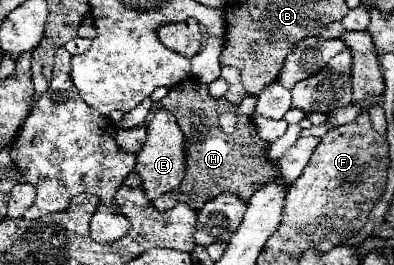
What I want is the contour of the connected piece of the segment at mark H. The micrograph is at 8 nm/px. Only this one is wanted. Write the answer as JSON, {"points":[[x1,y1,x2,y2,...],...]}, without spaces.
{"points":[[189,78,169,88,169,94,159,102,159,106,169,110,175,116,179,128,183,128,183,134,187,136,189,144,189,156,187,174,181,186,177,188,177,192,169,192,163,198,157,198,153,202,157,210,173,208,175,200,185,200,193,210,199,210,205,202,209,202,209,198,215,198,221,192,235,194,247,202,261,186,273,180,277,182,279,166,269,160,269,142,257,136,257,128,247,116,239,116,237,132,223,134,219,130,219,116,227,110,233,110,235,106,229,104,225,98,211,98,207,94,207,84]]}

